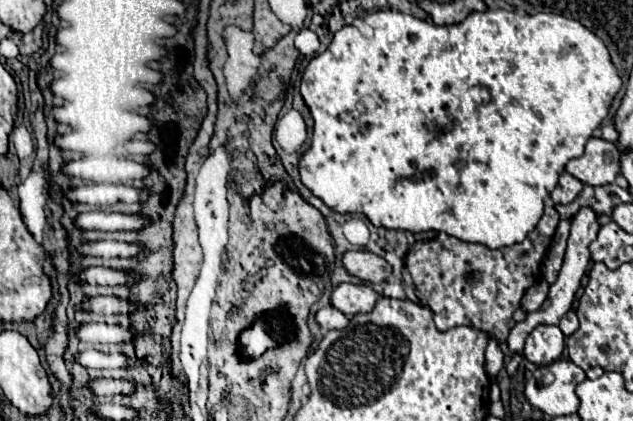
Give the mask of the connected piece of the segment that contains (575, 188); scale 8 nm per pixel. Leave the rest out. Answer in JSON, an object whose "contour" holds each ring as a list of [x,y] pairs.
{"contour":[[[561,173],[557,187],[551,191],[551,199],[555,203],[571,203],[579,195],[581,189],[583,189],[583,183],[579,179],[575,179],[569,173]]]}

